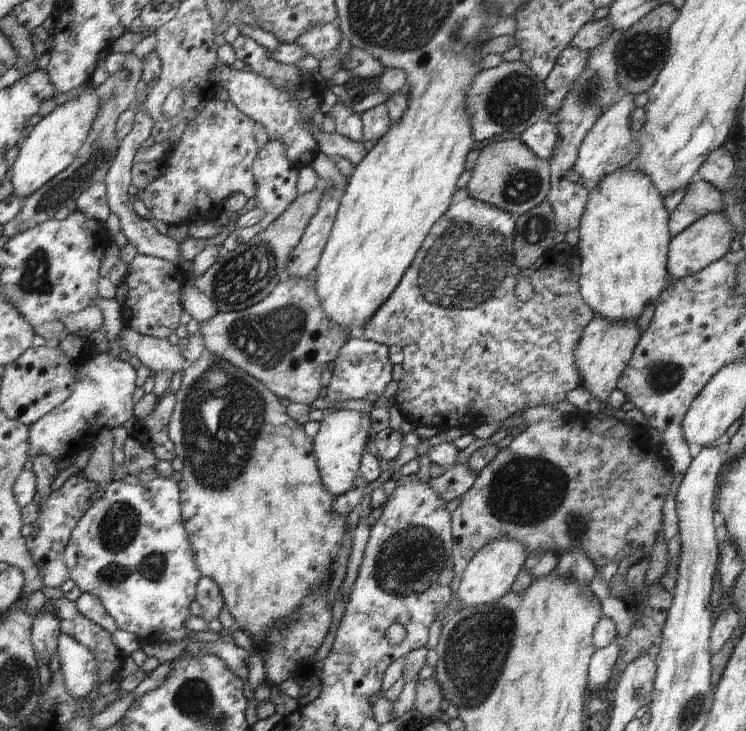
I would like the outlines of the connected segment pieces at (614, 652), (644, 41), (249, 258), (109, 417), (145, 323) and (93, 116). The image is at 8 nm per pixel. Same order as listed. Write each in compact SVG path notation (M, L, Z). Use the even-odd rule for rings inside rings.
M617 638L611 640L611 644L607 644L601 650L595 650L593 656L589 658L589 672L587 672L587 688L591 692L591 696L601 696L605 682L611 676L611 668L615 666L619 656L619 646L617 646Z
M659 4L653 10L649 10L637 24L633 24L631 28L627 28L625 32L619 34L619 42L615 44L613 50L613 58L615 58L615 80L619 84L621 94L629 94L629 96L637 96L647 92L657 74L661 72L661 68L667 62L667 54L669 54L669 26L673 24L673 20L679 16L679 10L675 10L671 4Z
M319 184L315 190L311 190L309 194L297 196L297 200L289 206L289 212L285 212L285 216L279 216L265 232L261 232L261 236L255 236L249 244L241 244L241 248L227 252L223 258L219 258L219 262L215 262L211 266L211 270L207 270L207 274L191 278L189 282L195 282L199 290L207 292L209 298L213 298L213 302L217 302L217 310L219 314L231 314L231 312L245 312L257 304L261 304L265 298L273 296L273 292L277 292L277 286L289 278L289 262L293 258L293 252L297 252L297 246L301 244L301 240L305 240L305 232L313 220L313 216L317 216L317 212L321 212L321 200L325 200L325 188L321 188L323 184Z
M87 342L85 354L75 360L77 372L81 376L81 384L77 386L77 392L61 404L61 408L55 408L45 418L41 418L37 424L31 426L31 460L37 454L53 456L53 460L61 460L67 456L77 456L87 446L93 446L101 432L107 428L123 428L123 424L133 416L133 392L137 388L137 372L129 362L123 362L119 358L111 358L105 352L97 354L91 350Z
M137 254L137 258L129 264L125 280L129 286L127 302L123 304L125 326L155 340L167 340L171 334L175 334L175 330L181 326L181 316L183 316L181 292L183 286L187 284L183 272L163 258Z
M87 88L75 100L59 106L53 114L31 128L13 164L13 194L17 194L27 204L29 196L41 192L41 188L45 188L45 184L49 184L51 180L57 180L61 172L67 172L67 168L77 160L81 148L85 148L85 140L89 140L89 132L93 132L93 120L97 120L97 116L101 116L101 98L97 94L97 88Z

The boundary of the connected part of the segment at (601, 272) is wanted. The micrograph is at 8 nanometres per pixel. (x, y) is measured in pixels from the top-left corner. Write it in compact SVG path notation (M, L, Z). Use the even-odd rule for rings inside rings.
M619 168L601 178L595 188L587 190L589 198L579 220L579 296L587 308L605 320L633 320L637 322L645 308L655 306L659 294L665 290L667 252L669 252L669 214L663 208L663 198L653 188L653 182L635 168Z

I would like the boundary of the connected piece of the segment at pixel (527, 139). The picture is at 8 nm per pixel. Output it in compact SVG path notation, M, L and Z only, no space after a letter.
M537 122L529 126L525 132L521 132L517 138L519 142L525 144L529 152L533 152L537 158L547 162L557 142L557 126L549 122Z

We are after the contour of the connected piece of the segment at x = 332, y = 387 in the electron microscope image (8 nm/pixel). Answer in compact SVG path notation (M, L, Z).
M353 336L353 340L347 340L347 344L339 350L339 358L331 372L333 372L333 378L327 386L327 398L331 402L367 400L375 404L383 396L385 386L391 382L393 364L389 362L389 348Z

